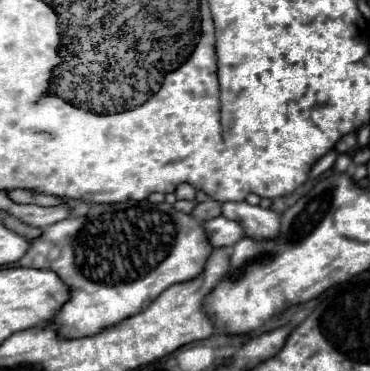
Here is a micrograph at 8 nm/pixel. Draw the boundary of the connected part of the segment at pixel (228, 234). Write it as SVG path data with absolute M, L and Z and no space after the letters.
M215 217L211 221L205 221L205 231L209 235L209 241L213 247L229 247L241 241L245 235L243 227L237 221L231 221L227 217Z

